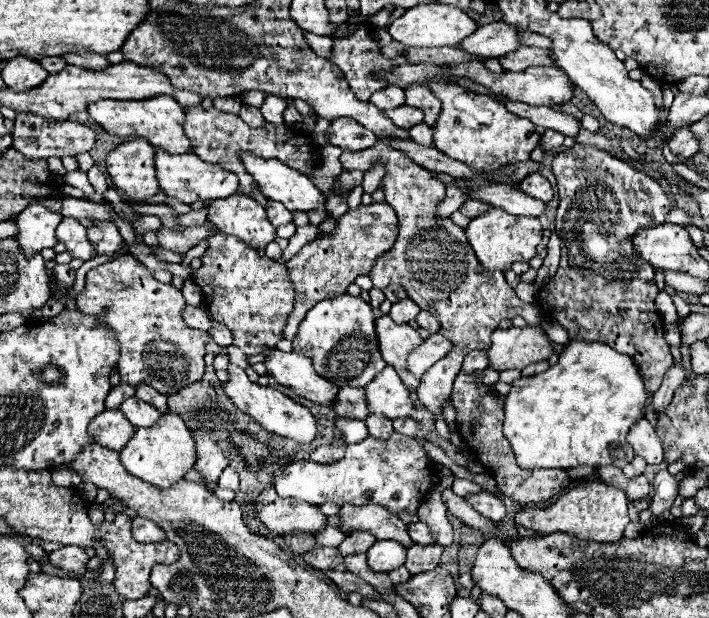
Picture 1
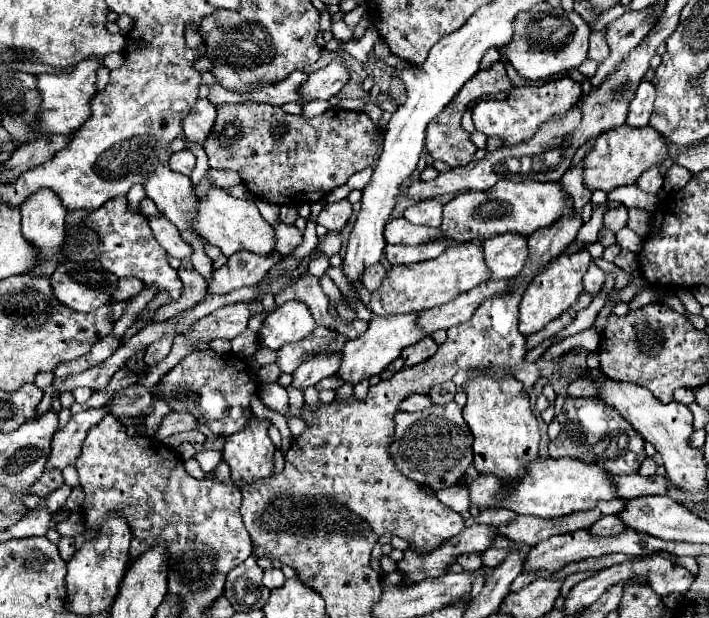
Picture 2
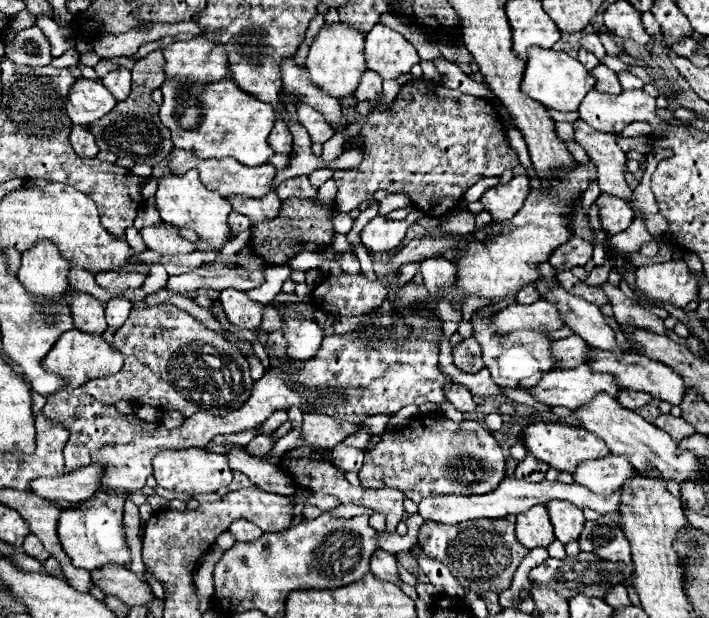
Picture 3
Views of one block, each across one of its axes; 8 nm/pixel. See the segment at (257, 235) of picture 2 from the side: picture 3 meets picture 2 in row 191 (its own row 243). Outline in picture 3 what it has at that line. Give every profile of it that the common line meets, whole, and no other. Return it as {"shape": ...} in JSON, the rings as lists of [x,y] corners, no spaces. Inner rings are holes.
{"shape":[[[188,170],[184,174],[164,174],[156,178],[158,190],[156,190],[156,210],[160,218],[166,224],[174,224],[178,228],[190,228],[198,232],[202,240],[212,244],[214,248],[222,250],[222,246],[230,240],[230,230],[228,230],[228,212],[232,212],[230,204],[220,196],[212,194],[202,182],[198,170]]]}

